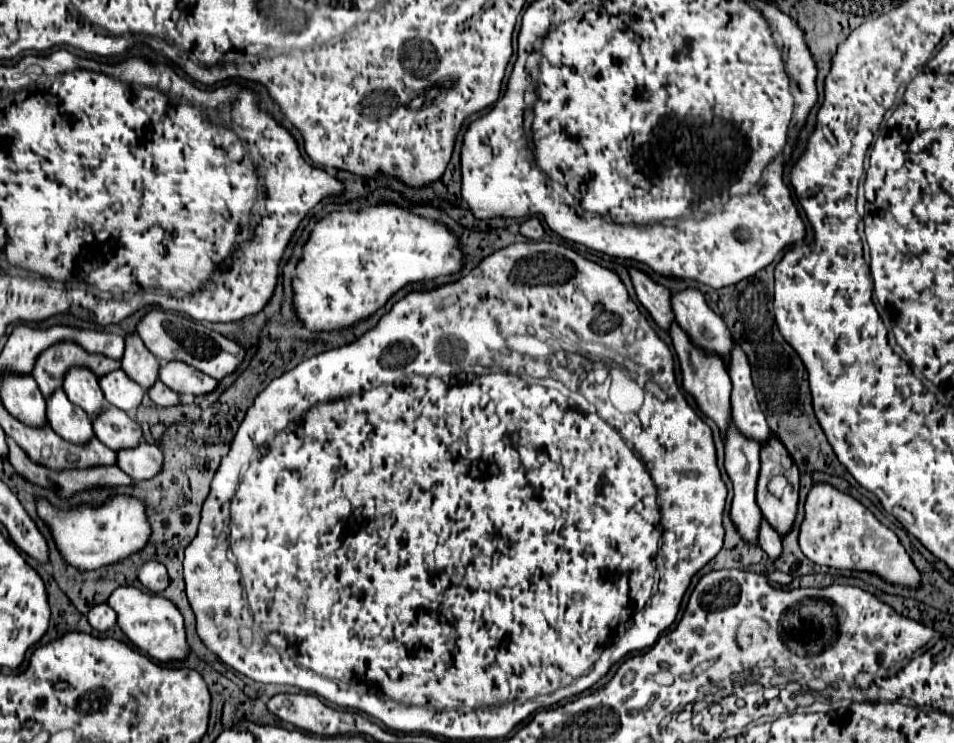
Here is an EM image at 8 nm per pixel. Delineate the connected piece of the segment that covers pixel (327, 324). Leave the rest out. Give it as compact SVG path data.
M366 204L360 212L336 212L316 224L308 244L304 246L304 258L292 282L296 314L312 332L348 328L382 308L386 300L406 284L458 272L462 268L462 260L464 254L458 250L458 238L452 236L444 224L414 216L394 204Z

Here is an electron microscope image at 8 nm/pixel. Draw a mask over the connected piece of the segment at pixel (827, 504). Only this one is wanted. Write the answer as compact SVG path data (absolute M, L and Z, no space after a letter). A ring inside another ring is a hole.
M816 484L804 504L806 518L800 528L800 548L808 560L838 570L858 570L880 576L888 584L920 588L920 572L900 544L898 536L852 496L838 492L830 484Z

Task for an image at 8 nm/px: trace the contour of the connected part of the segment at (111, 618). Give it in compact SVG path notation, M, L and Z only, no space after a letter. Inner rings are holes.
M98 604L88 612L88 622L94 630L106 632L116 624L116 612L108 604Z

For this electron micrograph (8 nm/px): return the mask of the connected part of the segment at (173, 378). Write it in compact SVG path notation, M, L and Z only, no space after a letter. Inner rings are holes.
M168 362L160 368L160 380L180 396L206 396L216 390L218 382L184 362Z

